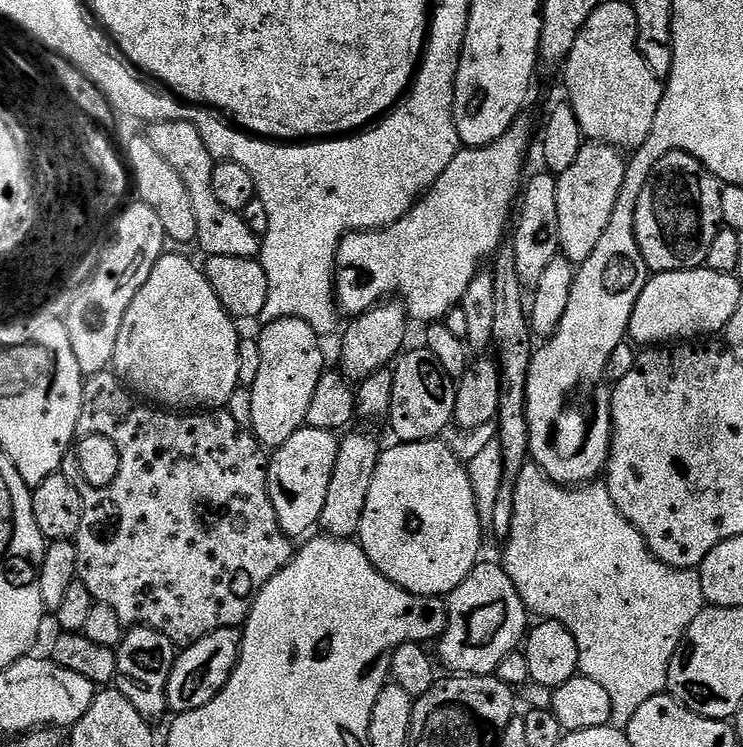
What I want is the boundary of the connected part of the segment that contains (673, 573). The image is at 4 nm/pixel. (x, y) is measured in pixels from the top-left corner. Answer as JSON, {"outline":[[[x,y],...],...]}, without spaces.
{"outline":[[[536,463],[524,465],[516,479],[514,522],[502,544],[502,567],[533,617],[558,622],[574,634],[574,642],[578,642],[579,675],[605,688],[612,707],[612,724],[624,730],[644,703],[667,689],[670,662],[690,622],[706,606],[702,582],[695,571],[671,568],[653,556],[642,534],[616,509],[603,483],[569,487],[569,506],[584,509],[576,516],[577,524],[560,524],[564,520],[564,492],[565,485],[553,482]]]}

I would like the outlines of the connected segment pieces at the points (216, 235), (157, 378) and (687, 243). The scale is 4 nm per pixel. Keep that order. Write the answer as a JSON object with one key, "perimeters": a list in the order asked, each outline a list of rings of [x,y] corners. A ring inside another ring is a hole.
{"perimeters":[[[[167,120],[157,124],[147,125],[146,131],[150,138],[150,146],[178,170],[178,178],[186,186],[186,194],[190,194],[190,202],[194,206],[194,219],[198,221],[196,244],[204,251],[205,257],[221,256],[222,258],[257,259],[260,254],[261,237],[246,226],[243,215],[234,210],[226,210],[222,202],[214,194],[212,175],[217,166],[213,160],[208,143],[202,142],[202,134],[198,134],[198,126],[181,120]]],[[[165,254],[150,270],[150,278],[130,302],[126,318],[122,318],[111,367],[133,393],[153,405],[168,410],[220,410],[240,388],[238,346],[242,333],[236,328],[237,321],[218,302],[218,294],[214,294],[214,286],[204,277],[203,267],[184,256]]],[[[668,150],[663,153],[664,156],[652,168],[652,173],[648,176],[648,181],[644,184],[644,189],[640,192],[640,197],[634,200],[636,205],[636,241],[642,250],[642,258],[645,265],[653,273],[657,272],[688,272],[691,268],[703,268],[708,263],[708,255],[710,254],[710,242],[714,242],[714,238],[720,233],[724,223],[722,218],[722,185],[718,177],[713,172],[708,172],[699,164],[694,157],[679,150]]]]}

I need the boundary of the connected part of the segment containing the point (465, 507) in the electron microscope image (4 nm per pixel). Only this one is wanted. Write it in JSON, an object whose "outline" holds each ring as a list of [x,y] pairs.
{"outline":[[[439,438],[393,445],[393,448],[385,447],[381,451],[378,466],[374,466],[358,543],[373,566],[402,590],[419,596],[446,598],[476,568],[481,559],[480,539],[486,536],[486,529],[479,520],[471,476],[465,461]]]}

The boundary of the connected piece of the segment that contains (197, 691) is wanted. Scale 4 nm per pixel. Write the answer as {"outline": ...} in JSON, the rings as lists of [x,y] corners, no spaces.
{"outline":[[[218,628],[177,655],[168,683],[168,706],[173,713],[198,710],[198,706],[206,706],[206,702],[221,692],[240,661],[241,639],[241,633],[235,628]]]}

